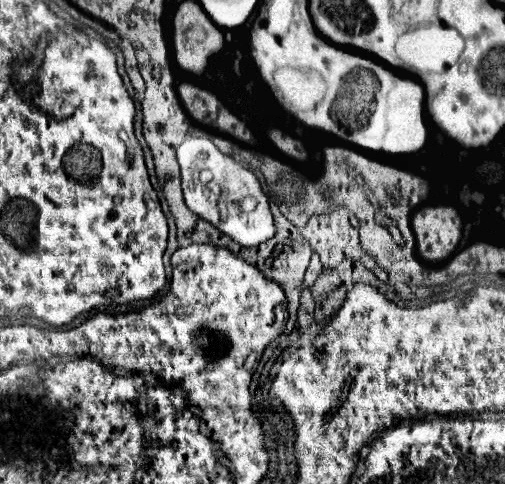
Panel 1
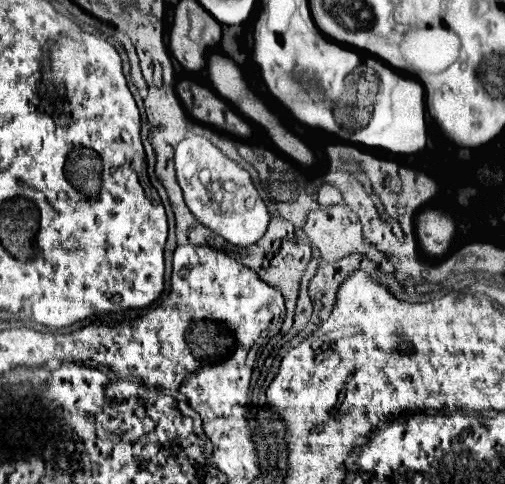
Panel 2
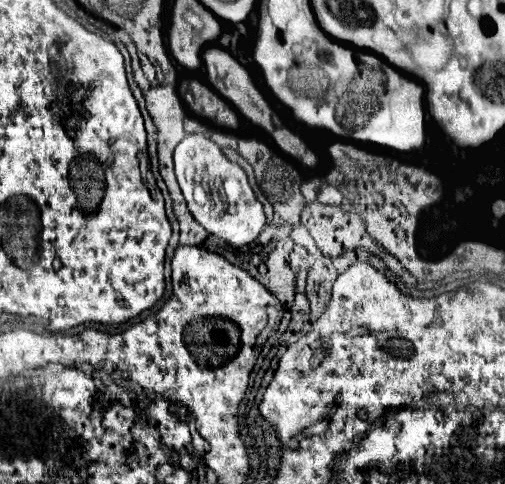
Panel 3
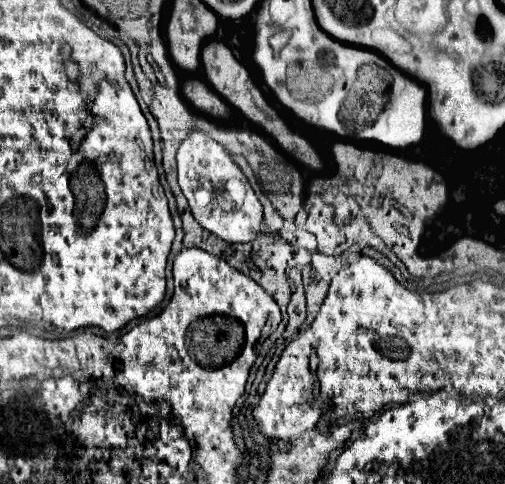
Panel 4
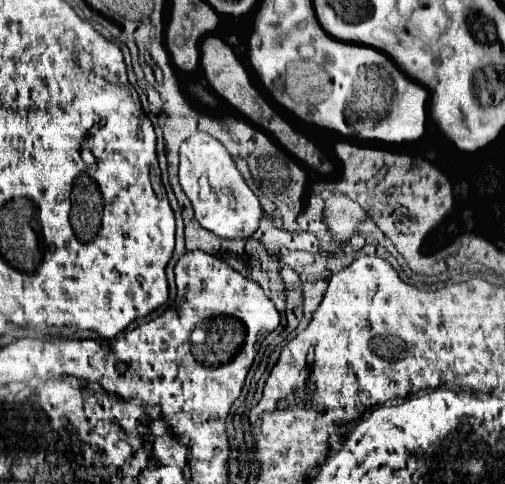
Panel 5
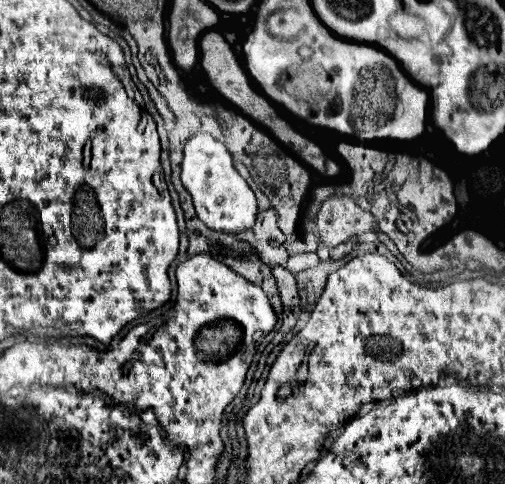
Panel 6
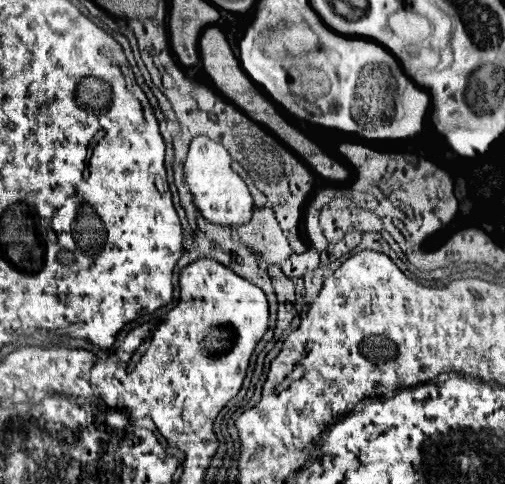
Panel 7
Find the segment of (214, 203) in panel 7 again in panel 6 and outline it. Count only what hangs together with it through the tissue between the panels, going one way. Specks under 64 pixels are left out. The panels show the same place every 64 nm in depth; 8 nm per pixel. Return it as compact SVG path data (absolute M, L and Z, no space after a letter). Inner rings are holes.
M196 134L184 144L184 160L180 172L182 184L194 200L194 208L198 218L212 230L224 234L240 234L250 230L256 222L258 206L256 196L248 188L246 180L236 172L232 164L232 156L222 142L212 138L210 134Z

